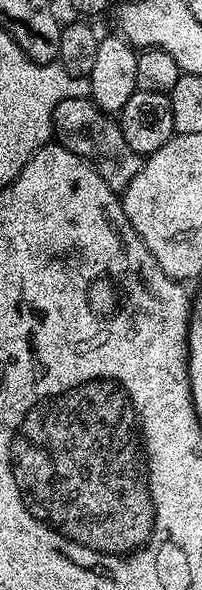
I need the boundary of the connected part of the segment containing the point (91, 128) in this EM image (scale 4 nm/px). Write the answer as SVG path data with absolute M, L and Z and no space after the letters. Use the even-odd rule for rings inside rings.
M81 96L60 102L60 106L56 106L52 114L52 126L53 139L62 147L72 150L72 154L88 161L96 174L100 174L100 178L108 182L113 192L120 194L128 186L128 182L132 182L132 178L140 174L144 158L140 153L134 152L128 142L124 142L122 127L118 125L117 119L111 113L101 112L93 100Z

